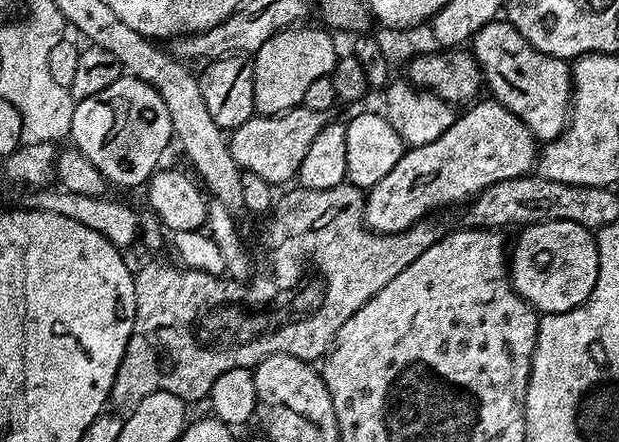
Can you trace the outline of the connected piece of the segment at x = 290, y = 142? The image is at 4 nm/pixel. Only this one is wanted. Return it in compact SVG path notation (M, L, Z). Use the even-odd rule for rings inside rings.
M298 106L283 115L256 114L245 125L230 132L229 142L231 156L243 171L257 173L267 183L278 185L287 183L299 174L301 161L305 161L305 153L309 153L309 145L317 141L323 126L329 122L328 112Z

